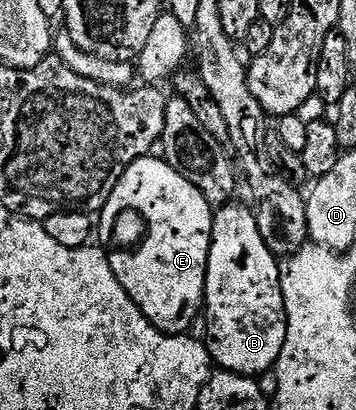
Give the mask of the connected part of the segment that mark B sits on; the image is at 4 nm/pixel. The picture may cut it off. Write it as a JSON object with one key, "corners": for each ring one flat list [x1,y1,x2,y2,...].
{"corners":[[229,204,221,206,215,211,212,220,212,247,210,248,210,256,208,257,208,272,206,274,206,288,204,289,204,305,206,307,206,318,208,314,208,338,206,337,206,345,208,353,211,354,213,363,221,370,229,370,235,374,246,374,249,376,261,376,273,369,276,362,282,356,282,348,286,344,286,336,288,335,288,317,286,316,286,300,282,296,282,284,280,283,280,275,282,266,277,255,270,252,270,248,266,244,266,240,262,236,262,232,258,228,258,220,255,213,244,206,236,206,237,204]]}

